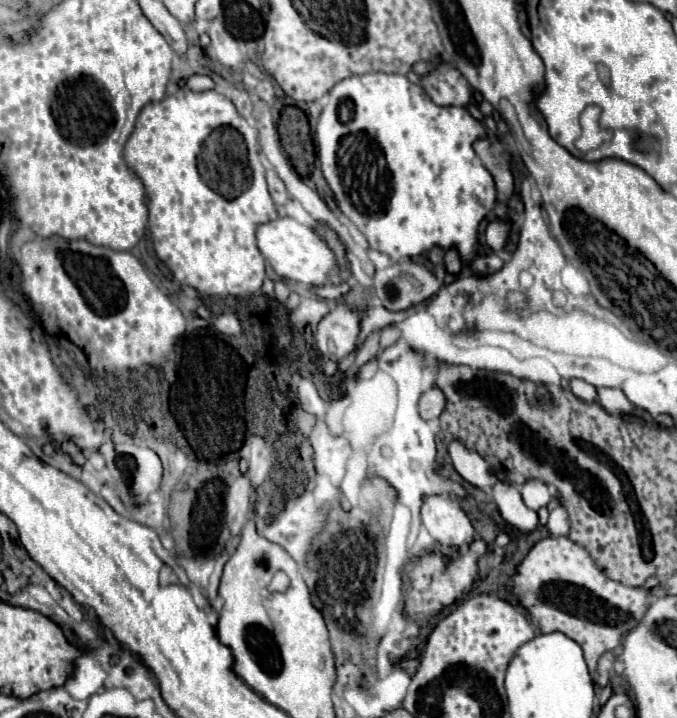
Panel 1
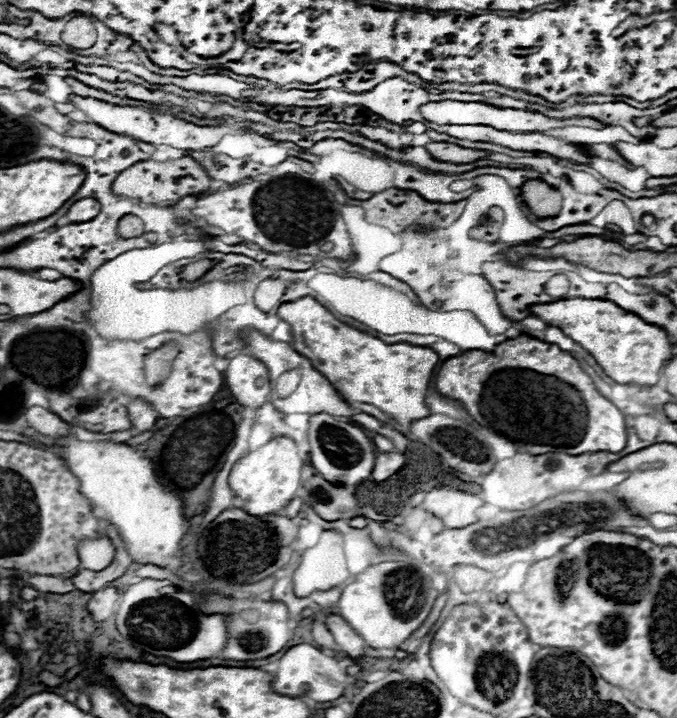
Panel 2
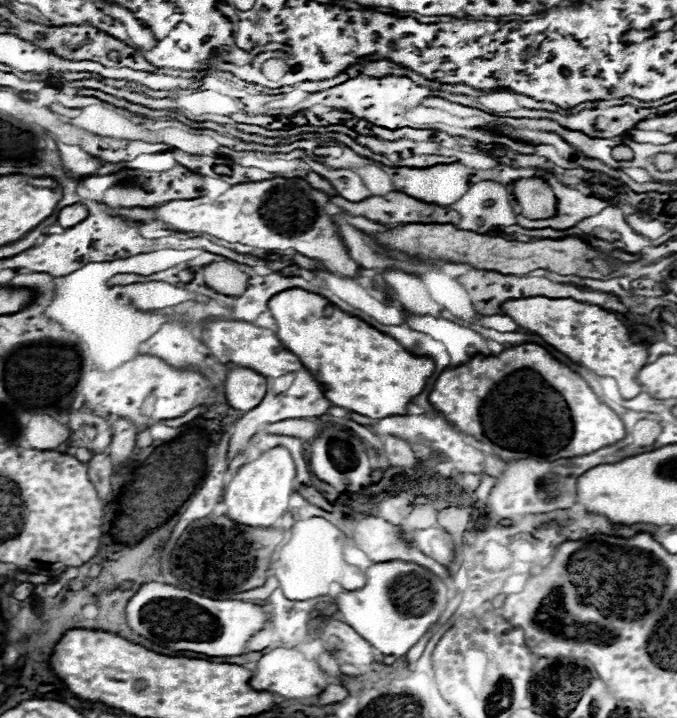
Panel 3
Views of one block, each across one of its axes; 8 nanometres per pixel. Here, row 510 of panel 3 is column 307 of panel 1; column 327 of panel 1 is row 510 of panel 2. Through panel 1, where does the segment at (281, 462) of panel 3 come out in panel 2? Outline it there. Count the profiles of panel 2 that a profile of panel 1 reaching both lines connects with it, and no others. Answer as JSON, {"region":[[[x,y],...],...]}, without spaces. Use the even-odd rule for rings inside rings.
{"region":[[[272,438],[264,446],[246,452],[232,468],[228,484],[236,498],[242,502],[242,510],[250,516],[266,516],[266,514],[278,514],[288,506],[288,502],[294,498],[294,492],[300,482],[302,474],[302,458],[298,454],[296,444],[290,438]]]}

